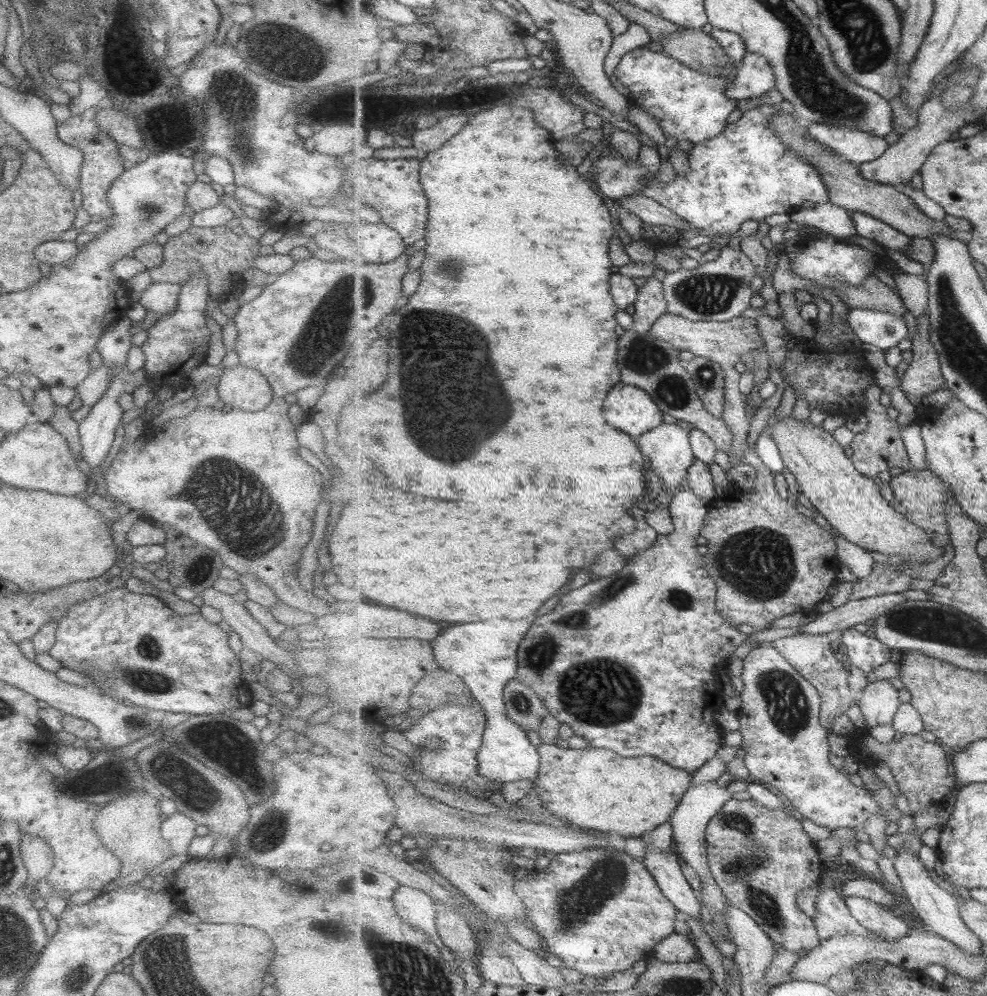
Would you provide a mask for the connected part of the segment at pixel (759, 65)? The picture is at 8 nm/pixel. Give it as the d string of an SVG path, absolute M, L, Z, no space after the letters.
M748 53L741 65L735 84L728 87L726 96L736 100L750 100L777 89L776 72L766 56Z

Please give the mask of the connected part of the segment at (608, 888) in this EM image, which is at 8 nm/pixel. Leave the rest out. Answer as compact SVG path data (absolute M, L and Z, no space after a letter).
M613 846L558 853L546 871L518 881L517 892L528 904L531 924L544 936L549 951L561 958L565 967L598 979L630 970L640 960L648 961L658 944L677 932L676 920L682 918L679 908L666 896L645 861Z

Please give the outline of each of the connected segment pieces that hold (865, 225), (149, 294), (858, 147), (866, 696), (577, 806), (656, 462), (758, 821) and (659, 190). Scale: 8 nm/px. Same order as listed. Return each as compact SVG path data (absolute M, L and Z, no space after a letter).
M851 212L860 235L876 241L883 247L892 248L896 252L908 252L908 246L912 244L912 237L905 232L894 228L891 224L876 218L866 212Z
M151 282L142 292L139 303L157 316L170 314L178 306L179 293L182 285L168 282Z
M809 122L808 125L811 136L820 144L828 146L856 165L879 160L889 152L894 140L838 124Z
M870 679L857 702L865 716L867 729L883 724L893 725L903 705L900 700L900 689L888 679Z
M543 741L539 751L542 756L542 768L537 778L538 794L545 808L563 822L568 821L571 826L594 829L603 833L615 830L625 838L648 838L658 826L671 822L684 795L692 788L692 780L694 780L692 773L676 768L652 755L626 758L612 749L592 746L582 750L573 749L571 746L569 749L564 749Z
M664 423L662 426L642 435L639 442L646 460L651 461L651 468L664 479L668 493L675 496L682 489L689 488L689 470L694 466L697 459L691 440L691 428L682 428L678 423Z
M754 798L749 800L730 799L726 806L712 819L707 830L709 861L716 880L731 902L746 911L756 922L774 938L781 948L794 953L813 951L822 946L824 940L817 924L809 913L802 910L798 894L816 888L820 880L826 880L827 867L817 850L817 842L806 832L803 821L798 820L785 809L771 809Z
M762 105L745 112L740 120L728 124L720 136L696 145L689 152L688 172L684 174L676 171L676 178L668 183L658 180L657 173L648 179L649 171L639 160L634 163L626 161L609 147L600 155L598 162L593 164L594 172L597 173L596 182L601 192L614 201L638 194L654 198L686 219L690 223L688 229L698 227L704 236L737 233L748 220L762 222L774 214L800 212L806 202L830 202L830 189L818 167L790 149L773 127L772 118L777 113L780 113L780 106L777 105Z

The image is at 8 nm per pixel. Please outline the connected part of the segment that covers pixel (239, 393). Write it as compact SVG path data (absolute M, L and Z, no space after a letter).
M240 364L222 369L217 389L224 404L248 412L262 411L275 397L268 379L260 371Z

